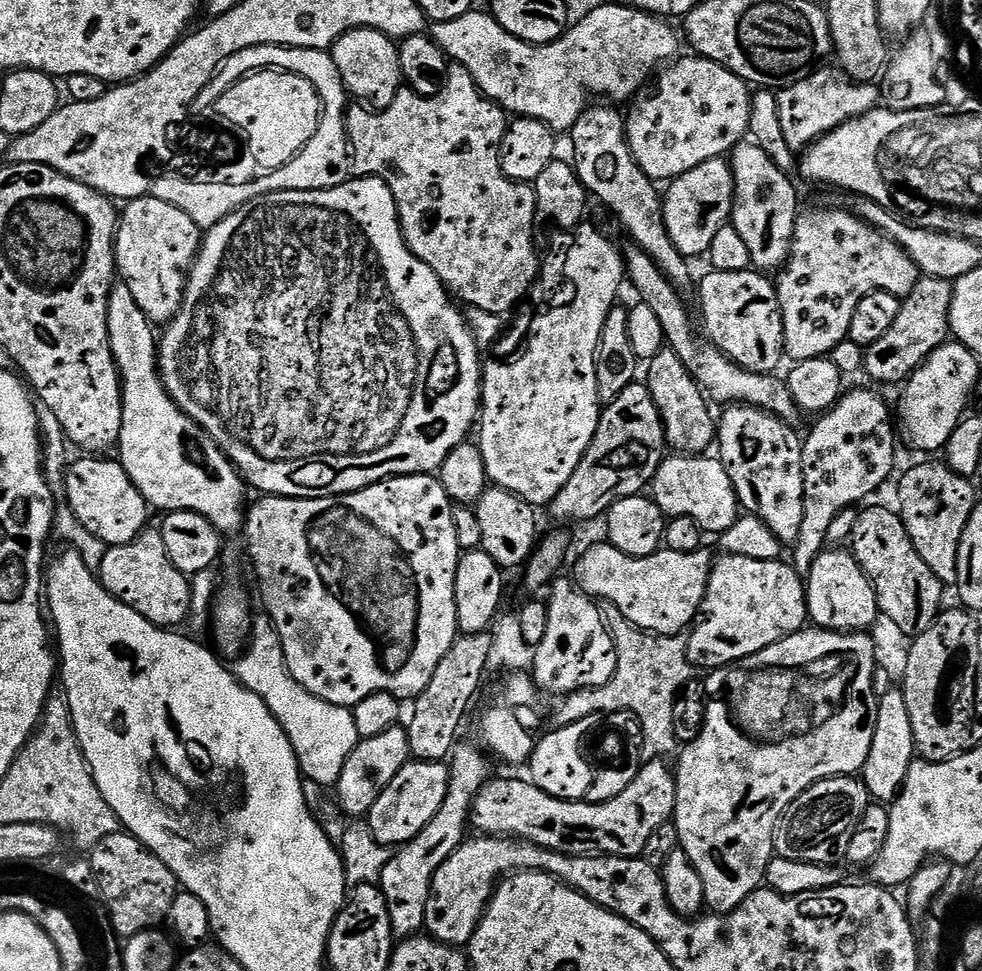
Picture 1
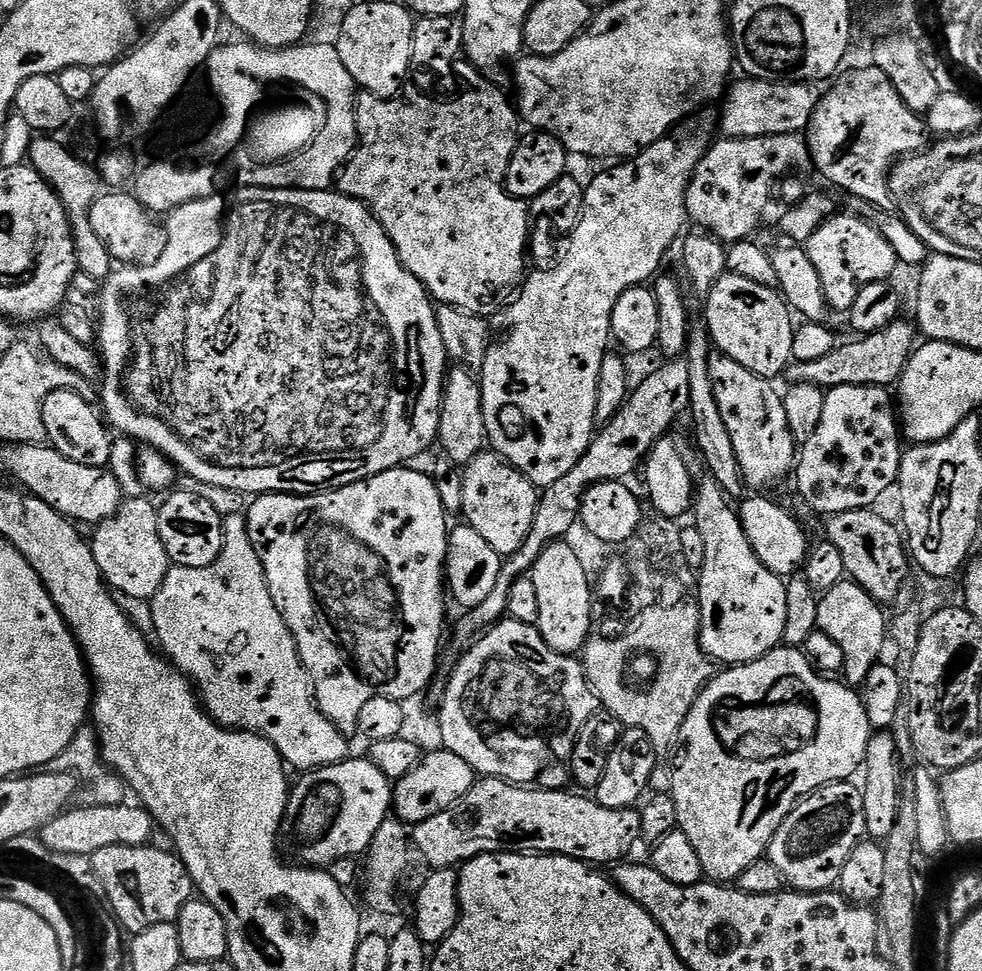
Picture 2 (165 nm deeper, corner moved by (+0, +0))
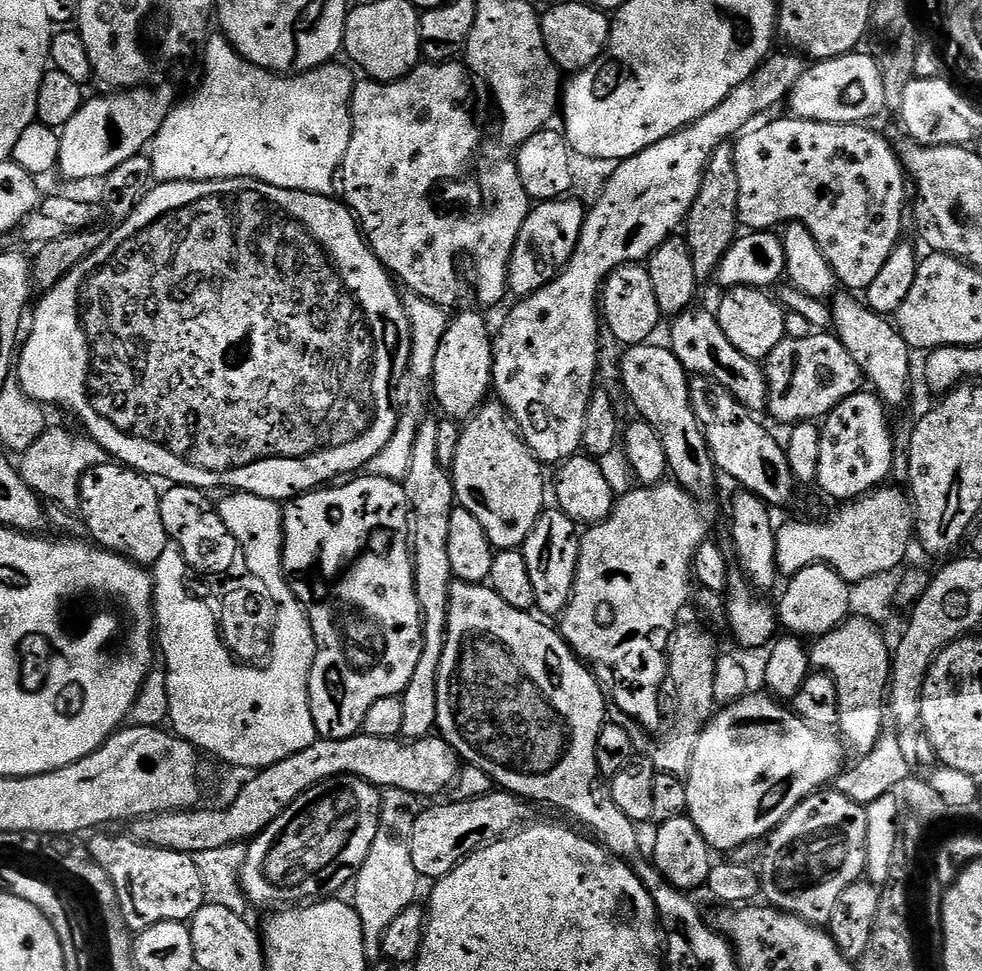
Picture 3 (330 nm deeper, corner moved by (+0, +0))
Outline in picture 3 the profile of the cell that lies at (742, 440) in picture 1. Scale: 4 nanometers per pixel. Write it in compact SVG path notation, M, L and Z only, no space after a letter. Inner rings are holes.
M699 308L688 309L672 321L669 347L682 362L686 372L693 375L710 377L724 389L730 390L732 396L752 411L760 412L767 407L768 383L764 368L744 354L726 337L722 326L717 322L713 311L706 312Z

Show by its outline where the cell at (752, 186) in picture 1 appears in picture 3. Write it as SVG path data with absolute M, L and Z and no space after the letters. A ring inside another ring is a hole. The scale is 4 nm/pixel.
M837 295L830 304L835 336L842 342L842 346L846 346L850 358L858 362L860 373L870 385L871 391L875 392L885 405L902 403L908 396L908 379L912 376L913 353L891 319L878 315L868 307L867 303L860 301L859 304L852 297L855 295L844 295L848 296Z

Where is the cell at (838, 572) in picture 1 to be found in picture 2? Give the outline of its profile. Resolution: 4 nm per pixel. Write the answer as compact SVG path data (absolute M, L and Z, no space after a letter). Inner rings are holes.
M845 578L831 590L819 597L817 629L825 632L836 643L838 651L844 655L843 679L852 686L863 686L873 666L881 663L885 642L890 636L890 620L884 617L881 601L862 587L861 584Z

